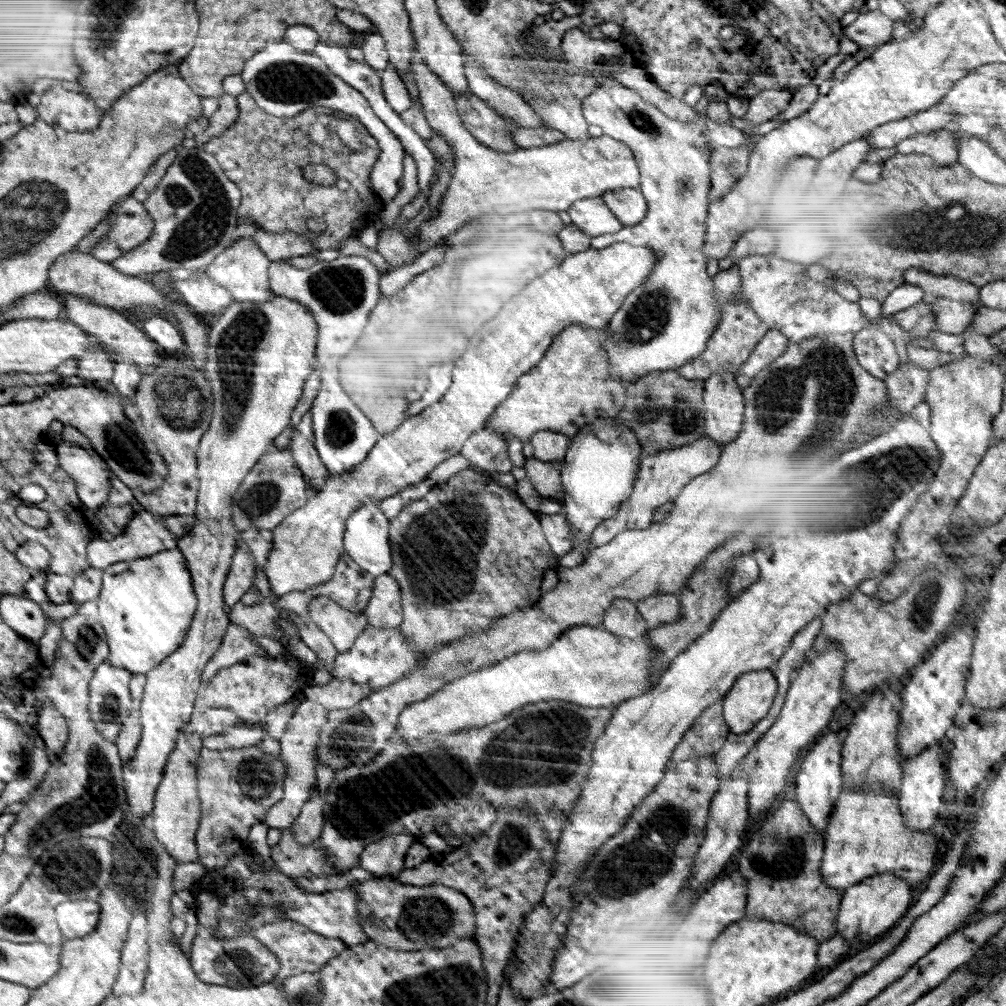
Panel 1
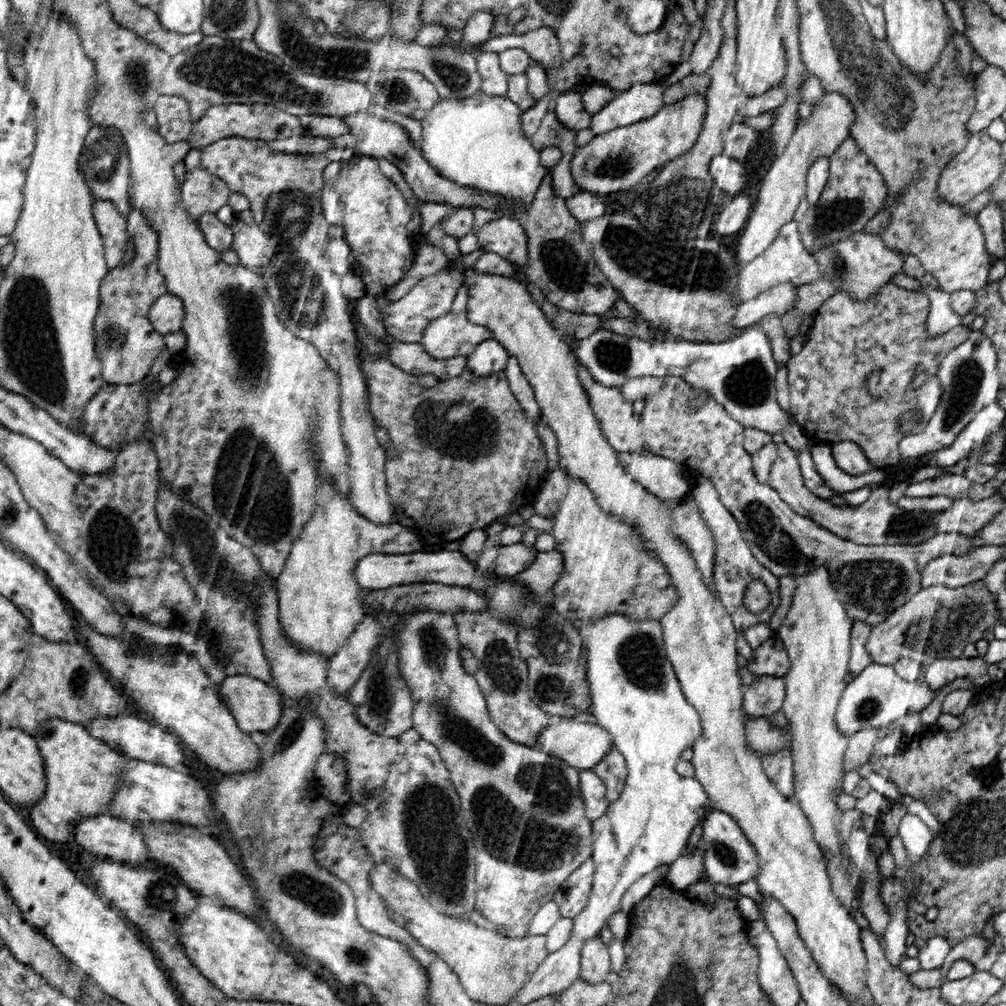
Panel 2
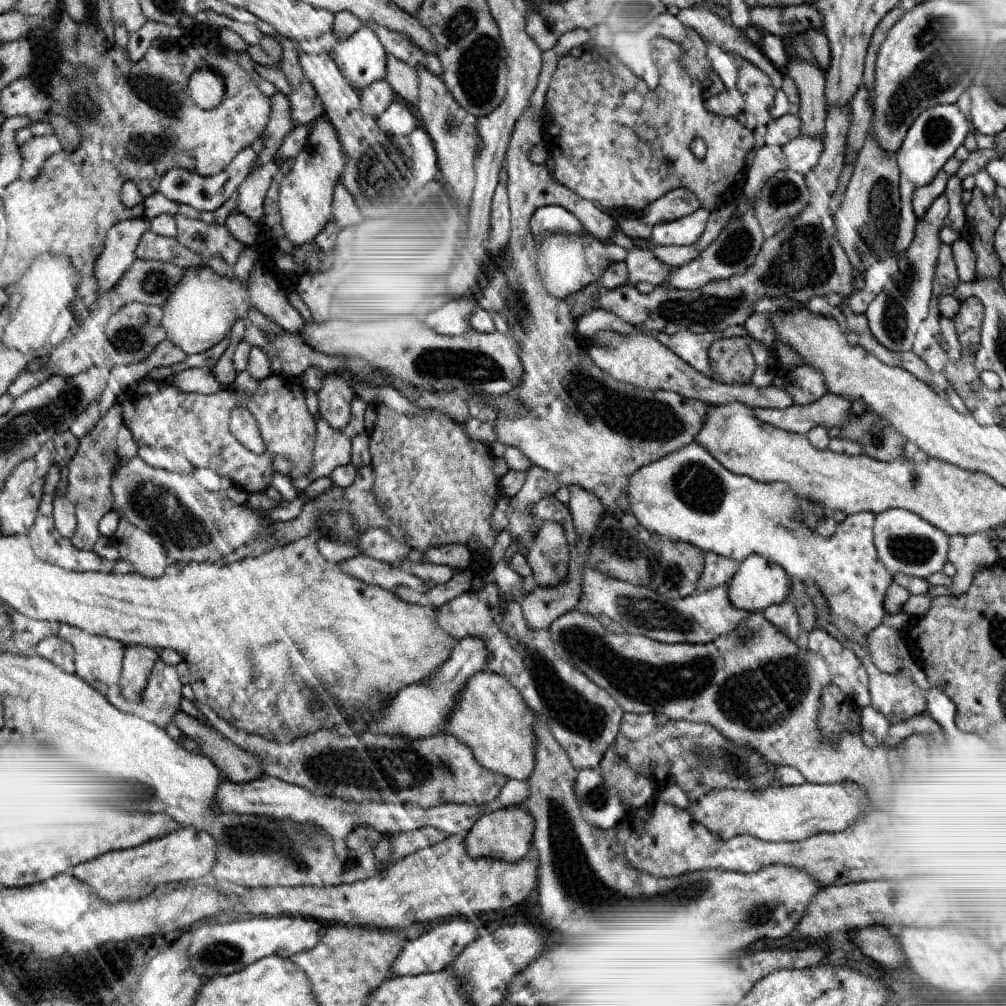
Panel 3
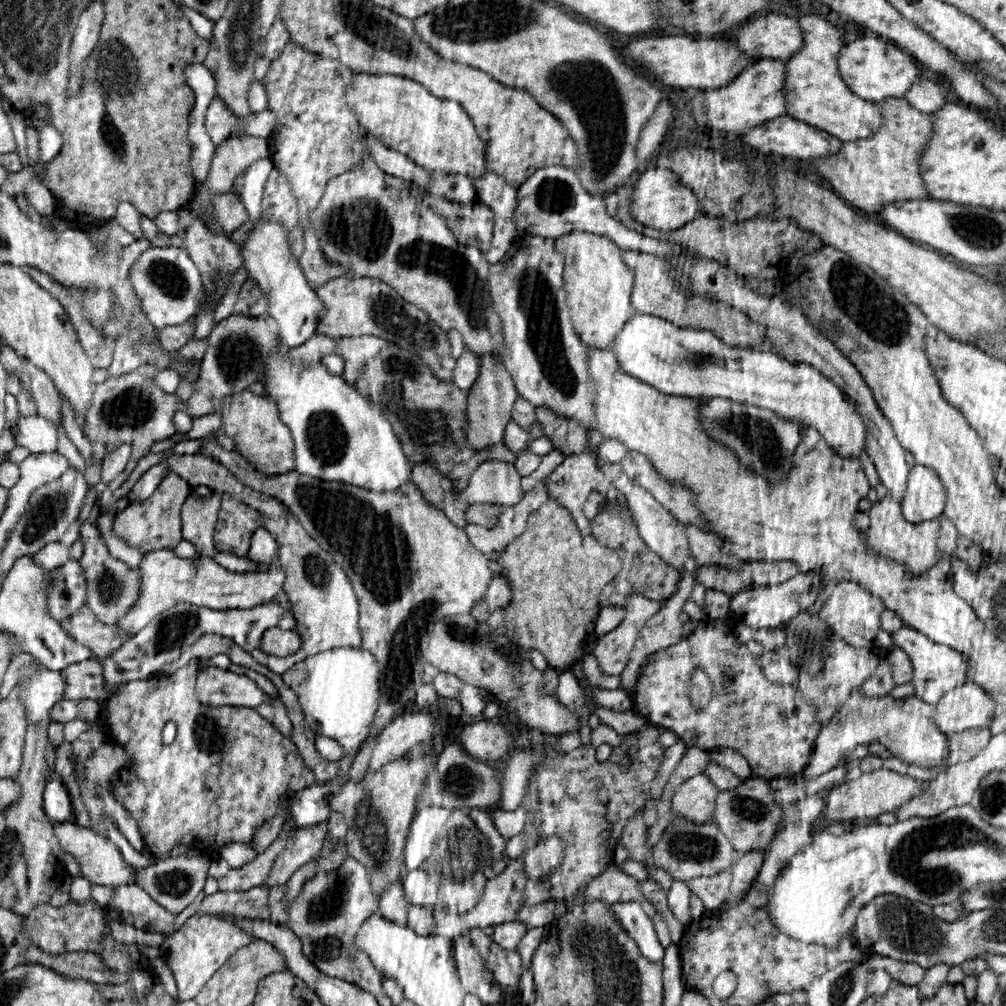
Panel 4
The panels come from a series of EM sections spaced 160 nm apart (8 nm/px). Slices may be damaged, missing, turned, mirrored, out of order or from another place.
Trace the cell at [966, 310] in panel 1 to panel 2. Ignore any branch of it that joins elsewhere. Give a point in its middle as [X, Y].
[595, 963]

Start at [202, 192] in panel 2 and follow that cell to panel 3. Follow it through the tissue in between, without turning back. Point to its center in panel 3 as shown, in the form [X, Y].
[88, 488]

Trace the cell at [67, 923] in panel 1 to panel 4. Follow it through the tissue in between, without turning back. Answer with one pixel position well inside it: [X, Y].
[998, 798]

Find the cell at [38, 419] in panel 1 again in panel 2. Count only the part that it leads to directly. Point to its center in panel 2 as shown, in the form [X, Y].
[615, 162]

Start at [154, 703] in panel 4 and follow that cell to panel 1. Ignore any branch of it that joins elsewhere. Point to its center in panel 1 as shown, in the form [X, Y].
[264, 155]

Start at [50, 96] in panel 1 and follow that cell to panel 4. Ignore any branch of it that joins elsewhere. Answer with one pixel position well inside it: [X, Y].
[232, 990]

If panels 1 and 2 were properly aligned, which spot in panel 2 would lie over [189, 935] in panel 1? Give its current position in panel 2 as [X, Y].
[146, 105]

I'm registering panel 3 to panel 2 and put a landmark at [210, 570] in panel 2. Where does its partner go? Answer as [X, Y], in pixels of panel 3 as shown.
[377, 775]

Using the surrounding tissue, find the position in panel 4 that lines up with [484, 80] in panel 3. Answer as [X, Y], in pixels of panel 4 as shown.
[330, 890]

